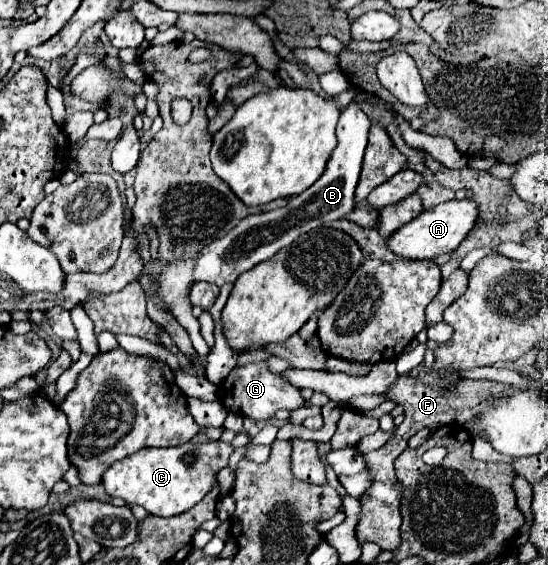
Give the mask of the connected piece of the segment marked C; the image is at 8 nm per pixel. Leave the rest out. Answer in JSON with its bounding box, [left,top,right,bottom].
[103,441,233,517]

